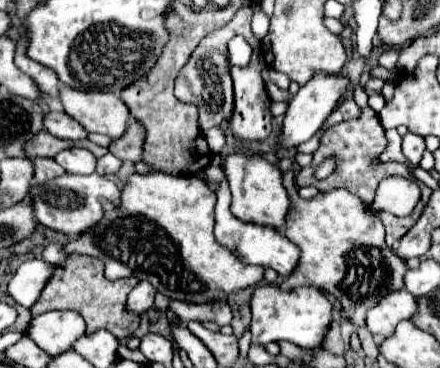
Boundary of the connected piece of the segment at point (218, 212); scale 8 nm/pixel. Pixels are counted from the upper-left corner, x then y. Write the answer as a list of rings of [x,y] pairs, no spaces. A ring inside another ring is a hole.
[[[209,166],[205,169],[207,179],[220,184],[216,192],[217,202],[215,206],[215,227],[214,236],[218,240],[220,246],[232,250],[238,254],[238,258],[244,264],[256,264],[256,266],[264,266],[264,268],[274,268],[280,276],[288,276],[294,268],[294,264],[298,262],[298,248],[276,228],[270,226],[260,226],[260,224],[252,224],[252,222],[242,222],[238,218],[234,218],[230,214],[230,203],[232,195],[229,186],[224,178],[223,170],[220,166]]]

